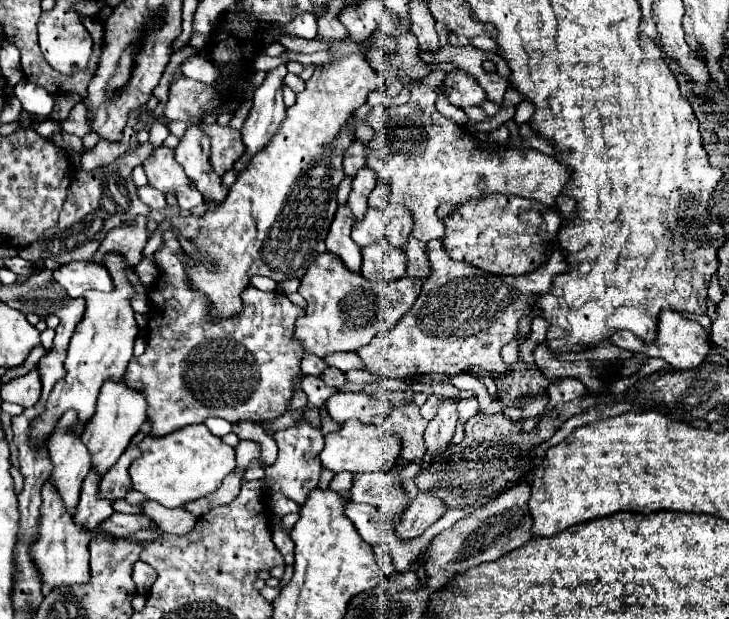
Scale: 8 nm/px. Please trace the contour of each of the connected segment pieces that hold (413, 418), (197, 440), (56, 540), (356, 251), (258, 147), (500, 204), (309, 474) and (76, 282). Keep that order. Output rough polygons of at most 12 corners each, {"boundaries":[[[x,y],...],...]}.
{"boundaries":[[[414,402],[386,422],[402,442],[400,458],[422,462],[428,420]],[[204,424],[146,436],[132,488],[166,508],[236,468]],[[52,482],[32,556],[44,594],[88,580],[90,530]],[[338,206],[326,236],[328,252],[360,272],[360,246],[350,238],[354,216]],[[286,66],[268,70],[242,126],[246,152],[240,174],[270,144],[284,122]],[[526,198],[464,202],[452,260],[520,276],[548,260],[562,216]],[[304,414],[274,438],[264,480],[302,506],[320,480],[322,428]],[[68,262],[52,278],[70,298],[112,290],[102,264]]]}

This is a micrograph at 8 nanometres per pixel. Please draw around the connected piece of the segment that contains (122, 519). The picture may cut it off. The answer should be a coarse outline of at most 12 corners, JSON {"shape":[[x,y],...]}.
{"shape":[[114,512],[98,530],[126,536],[154,522],[142,514]]}

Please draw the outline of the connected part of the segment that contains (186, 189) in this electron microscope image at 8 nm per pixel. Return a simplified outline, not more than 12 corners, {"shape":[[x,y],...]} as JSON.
{"shape":[[156,148],[142,166],[148,184],[176,192],[178,206],[204,204],[188,186],[172,148]]}

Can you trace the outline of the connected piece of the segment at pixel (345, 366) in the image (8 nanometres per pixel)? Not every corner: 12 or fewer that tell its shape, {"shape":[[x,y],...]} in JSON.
{"shape":[[334,352],[324,360],[342,372],[362,368],[356,352]]}

